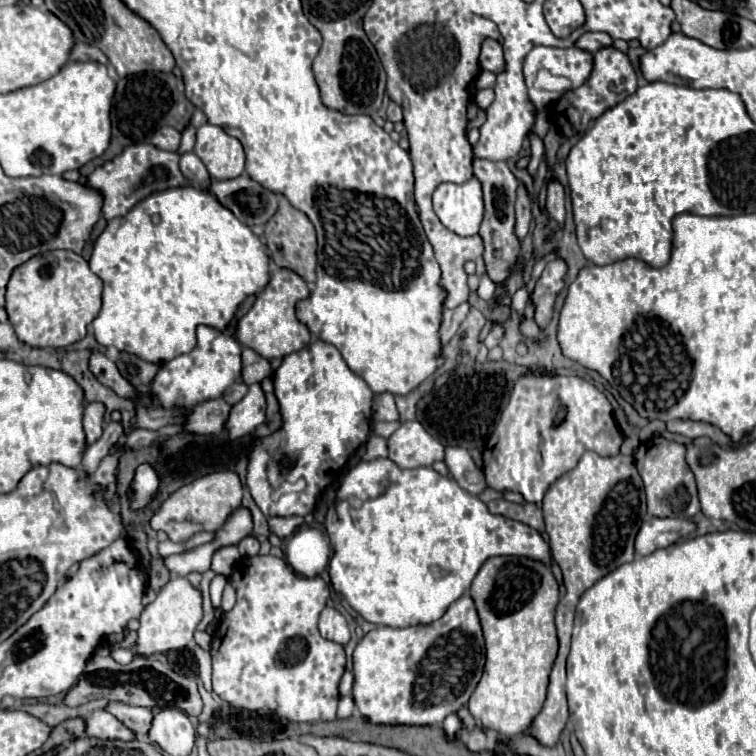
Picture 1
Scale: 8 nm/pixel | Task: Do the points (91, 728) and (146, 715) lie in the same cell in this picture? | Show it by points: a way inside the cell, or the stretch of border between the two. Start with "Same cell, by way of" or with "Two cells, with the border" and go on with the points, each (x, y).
Two cells, with the border (104, 705), (110, 714), (113, 714), (126, 728), (135, 733)

